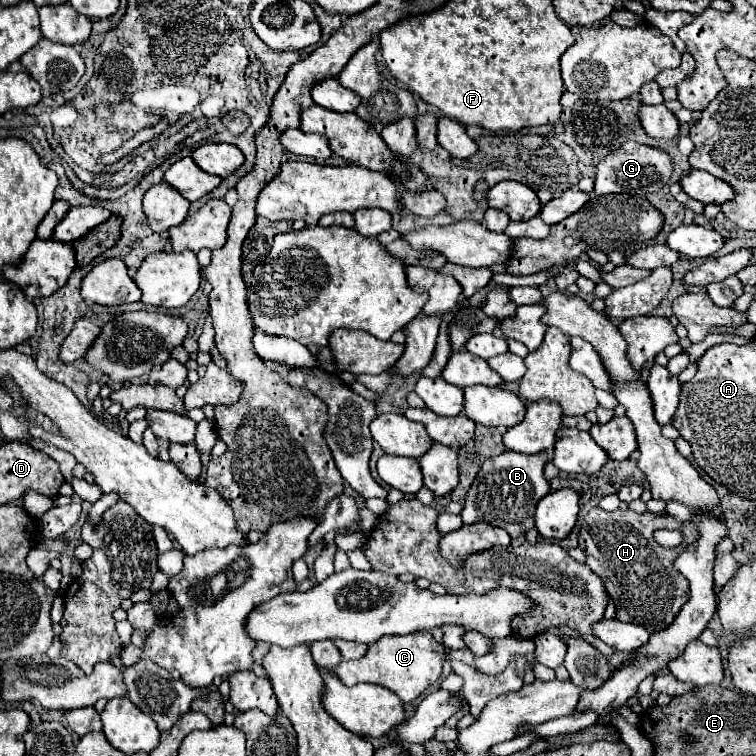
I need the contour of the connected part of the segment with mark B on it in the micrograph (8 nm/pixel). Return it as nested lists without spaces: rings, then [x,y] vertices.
[[[505,451],[493,459],[485,459],[471,489],[467,491],[465,507],[461,511],[463,523],[485,521],[505,529],[513,539],[527,533],[531,527],[535,527],[533,513],[537,501],[551,491],[547,479],[543,477],[545,463],[547,463],[545,451],[535,455]]]

